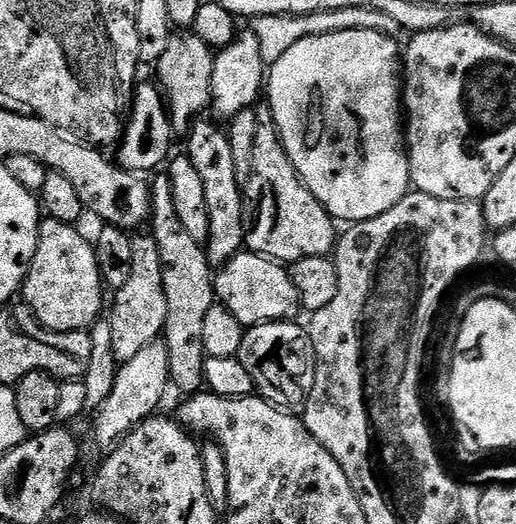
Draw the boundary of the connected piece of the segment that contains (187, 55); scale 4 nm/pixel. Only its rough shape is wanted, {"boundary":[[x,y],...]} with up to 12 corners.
{"boundary":[[173,33],[154,63],[172,133],[212,105],[213,47]]}

